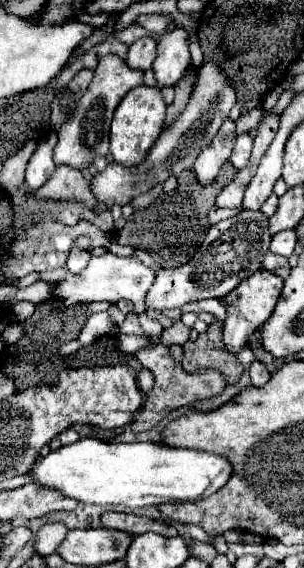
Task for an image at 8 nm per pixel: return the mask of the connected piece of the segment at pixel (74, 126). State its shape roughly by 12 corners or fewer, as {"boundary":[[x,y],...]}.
{"boundary":[[100,59],[76,113],[58,129],[54,163],[88,169],[108,155],[110,121],[142,71]]}

